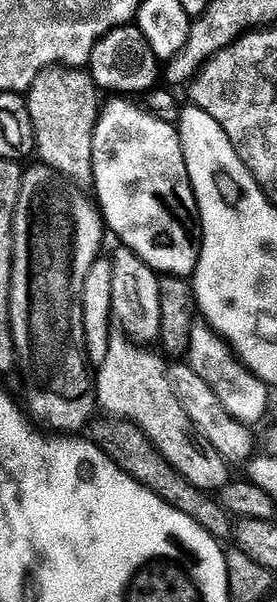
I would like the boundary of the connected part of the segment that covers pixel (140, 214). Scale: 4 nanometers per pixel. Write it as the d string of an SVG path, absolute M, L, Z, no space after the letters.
M113 98L109 105L107 103L100 109L100 119L97 121L97 129L94 130L94 180L97 188L95 200L101 209L101 215L107 225L108 231L113 232L121 239L120 243L126 248L132 249L141 260L153 267L153 271L167 276L180 276L182 278L192 277L193 271L201 257L201 218L197 210L197 195L193 193L193 183L189 180L189 162L185 159L185 147L181 141L181 133L176 127L173 128L165 120L144 112L137 104L132 104L129 98Z

